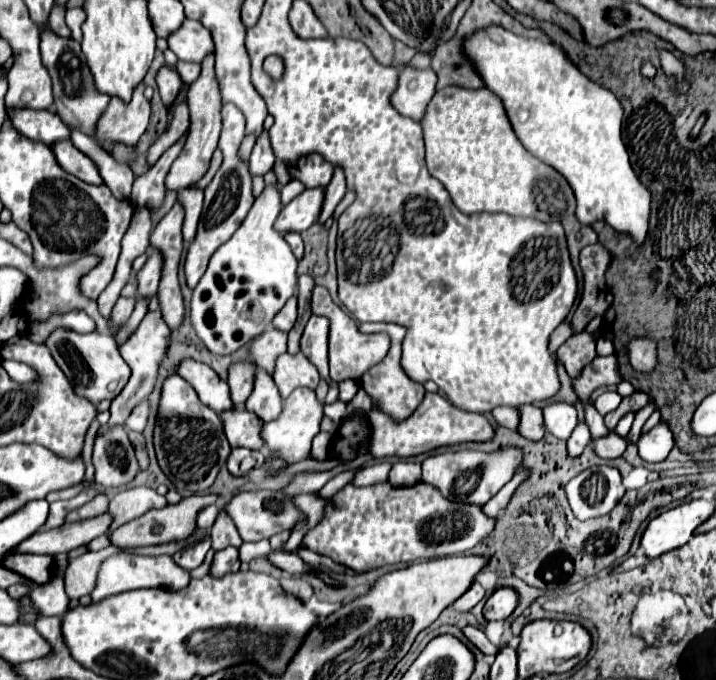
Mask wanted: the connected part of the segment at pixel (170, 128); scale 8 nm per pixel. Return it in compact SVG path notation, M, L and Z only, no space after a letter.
M181 100L177 104L171 104L169 108L173 108L173 118L171 122L165 126L163 134L159 134L155 138L155 142L149 146L149 152L147 152L147 162L149 166L153 166L159 156L171 148L173 144L177 144L189 130L189 108L187 108L187 100Z

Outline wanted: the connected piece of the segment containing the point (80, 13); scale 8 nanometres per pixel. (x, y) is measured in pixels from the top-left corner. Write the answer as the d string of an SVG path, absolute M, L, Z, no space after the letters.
M75 6L75 8L69 8L67 10L67 16L65 16L65 22L67 26L71 28L71 34L73 34L73 40L81 40L81 24L85 20L85 10L83 6Z

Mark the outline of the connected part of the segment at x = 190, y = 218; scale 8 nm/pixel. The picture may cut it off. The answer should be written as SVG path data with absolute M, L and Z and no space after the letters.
M189 187L181 190L177 194L177 200L181 200L181 206L185 210L185 220L183 220L183 240L191 242L195 232L197 232L197 222L199 222L203 210L204 192L201 188Z

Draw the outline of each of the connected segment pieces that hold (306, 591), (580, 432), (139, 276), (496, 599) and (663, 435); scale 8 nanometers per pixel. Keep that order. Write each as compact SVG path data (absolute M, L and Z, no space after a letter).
M293 576L291 578L281 578L281 584L283 584L283 588L287 588L287 592L293 592L295 596L301 596L301 600L305 600L305 602L313 596L311 584L303 578L293 578Z
M585 422L583 424L577 424L577 428L573 430L571 438L567 440L567 452L569 452L569 456L571 458L579 458L581 452L585 450L585 446L589 444L589 440L591 440L591 436L589 436L587 424Z
M151 252L151 256L145 262L145 266L135 274L137 298L153 298L157 294L159 274L161 274L161 254L159 252Z
M499 588L487 598L487 602L483 606L483 618L487 622L507 620L513 614L513 610L517 608L517 602L519 602L519 596L513 588Z
M659 422L649 434L643 434L639 438L639 454L645 462L663 462L673 446L673 434L663 422Z

